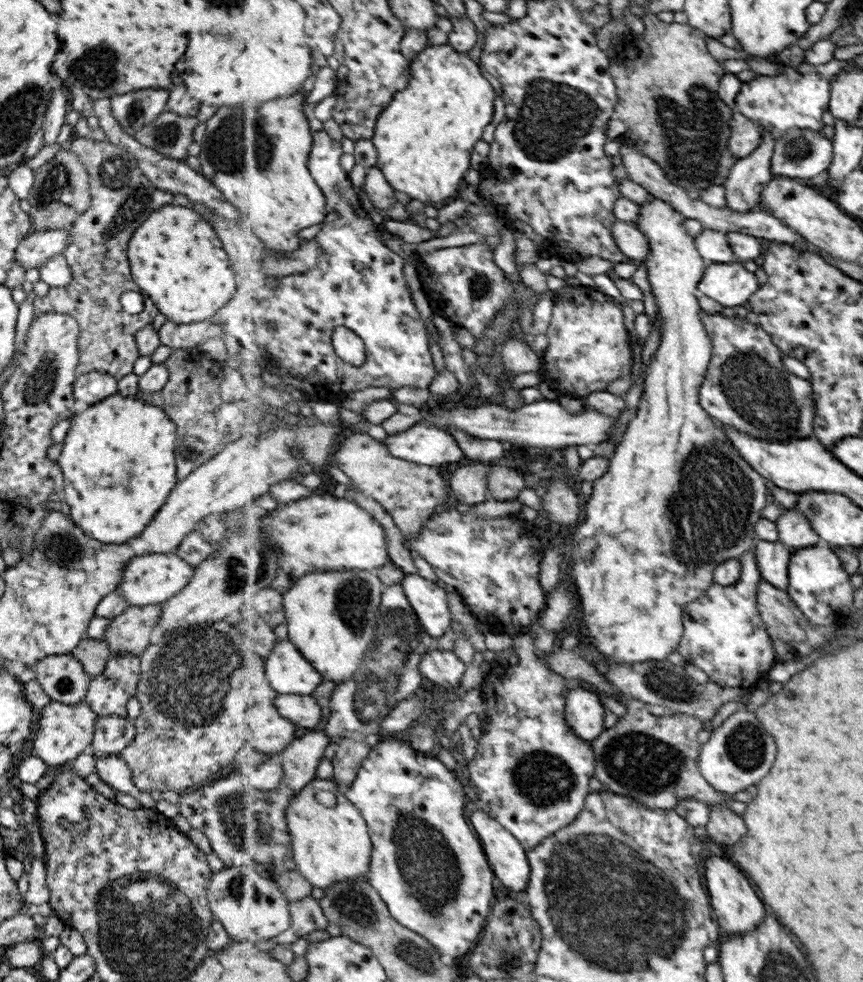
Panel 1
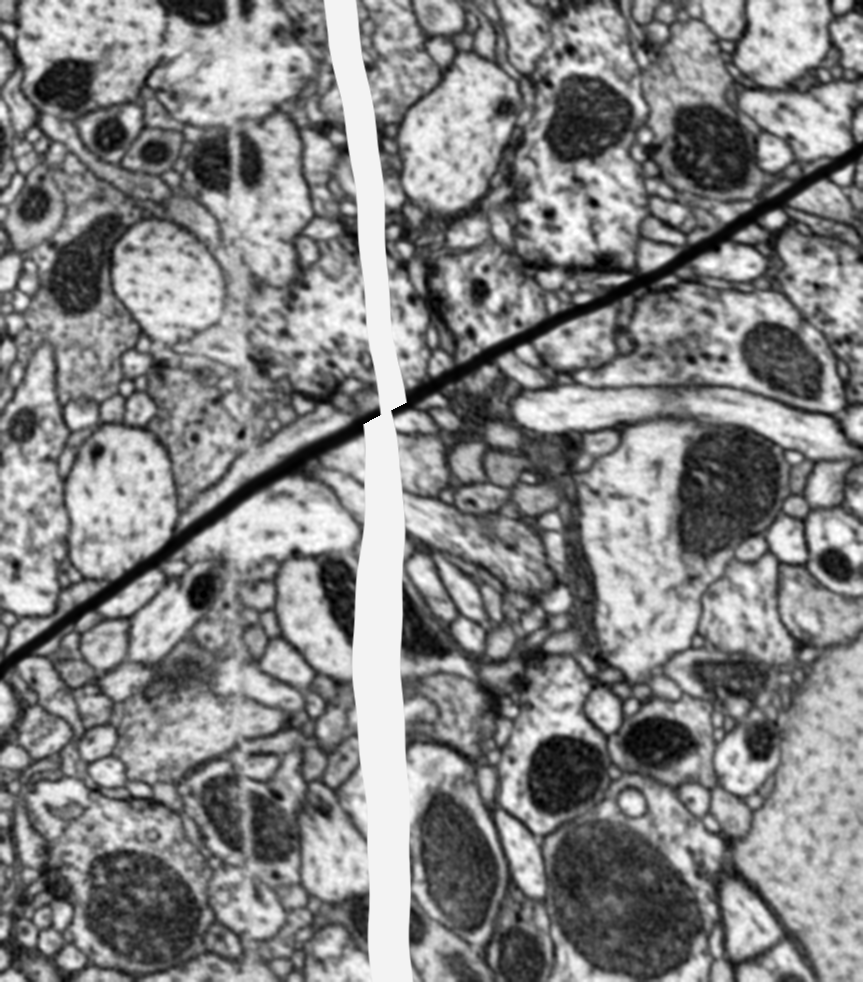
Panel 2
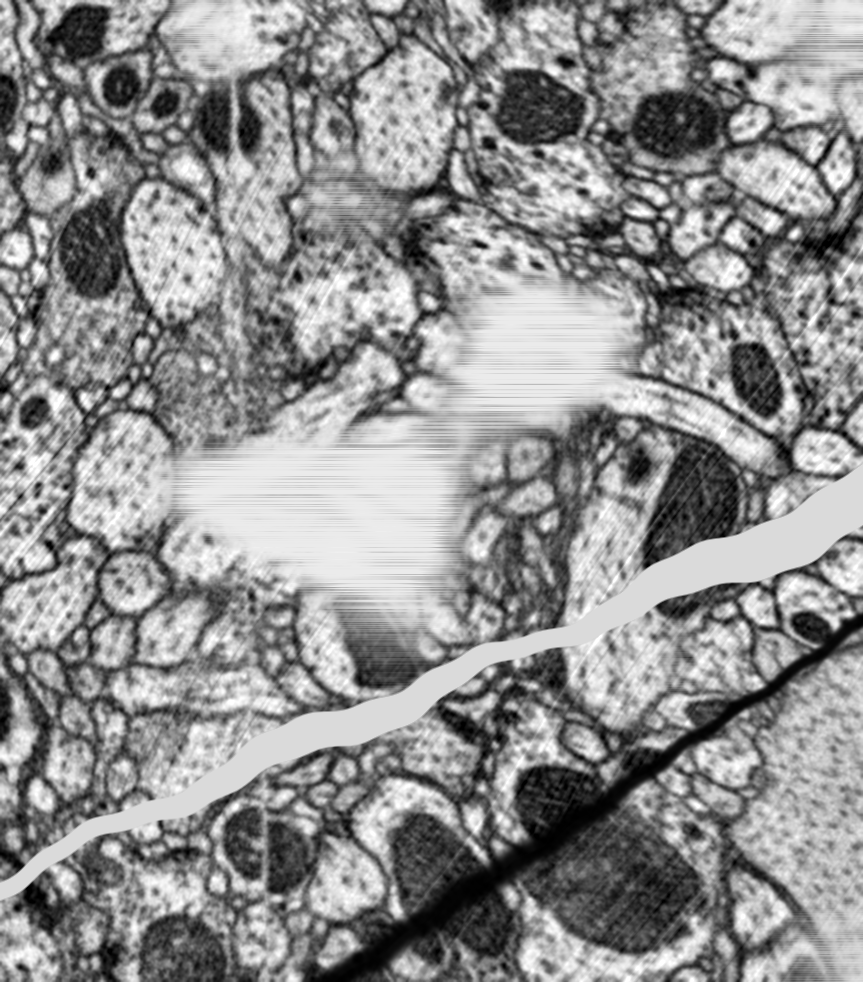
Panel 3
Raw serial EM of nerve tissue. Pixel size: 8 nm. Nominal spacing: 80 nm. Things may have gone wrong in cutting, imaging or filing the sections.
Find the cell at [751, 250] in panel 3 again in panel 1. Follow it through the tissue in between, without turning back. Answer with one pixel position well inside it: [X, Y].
[716, 246]

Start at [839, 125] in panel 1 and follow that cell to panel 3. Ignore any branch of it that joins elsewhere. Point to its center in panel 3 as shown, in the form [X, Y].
[840, 169]

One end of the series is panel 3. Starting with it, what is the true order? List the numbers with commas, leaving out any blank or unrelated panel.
3, 2, 1

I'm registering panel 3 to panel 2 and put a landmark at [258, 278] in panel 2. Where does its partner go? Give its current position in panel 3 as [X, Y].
[253, 248]

